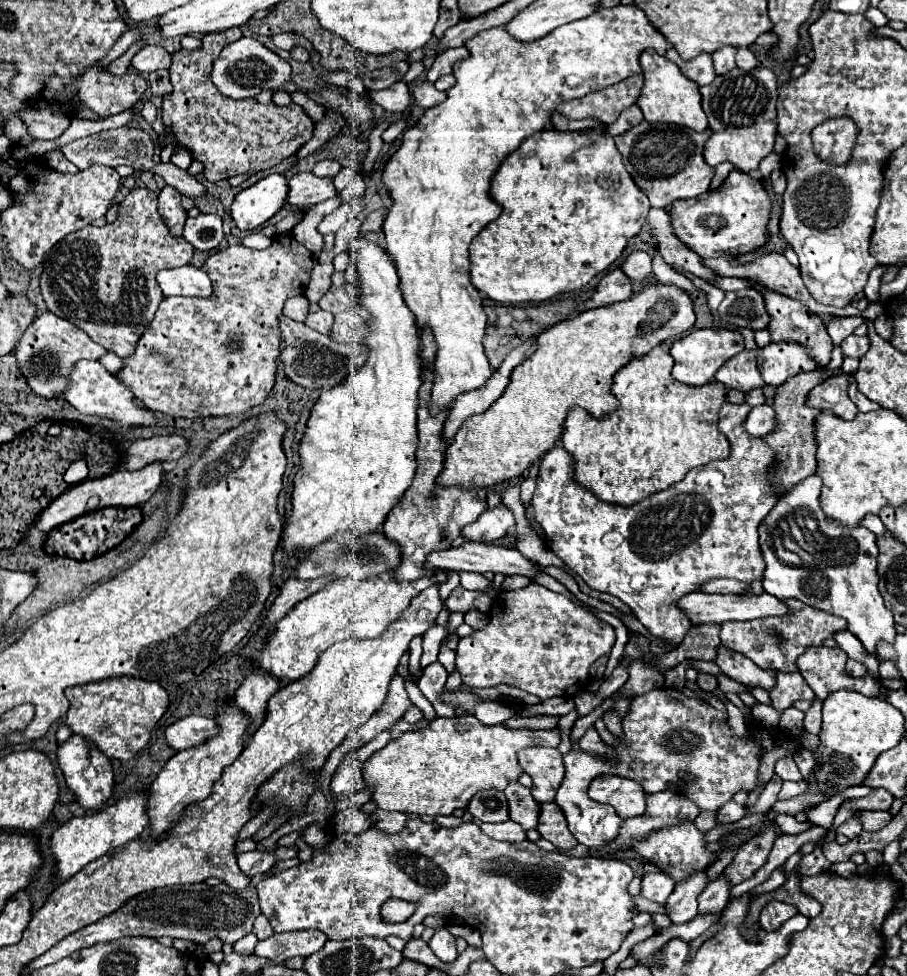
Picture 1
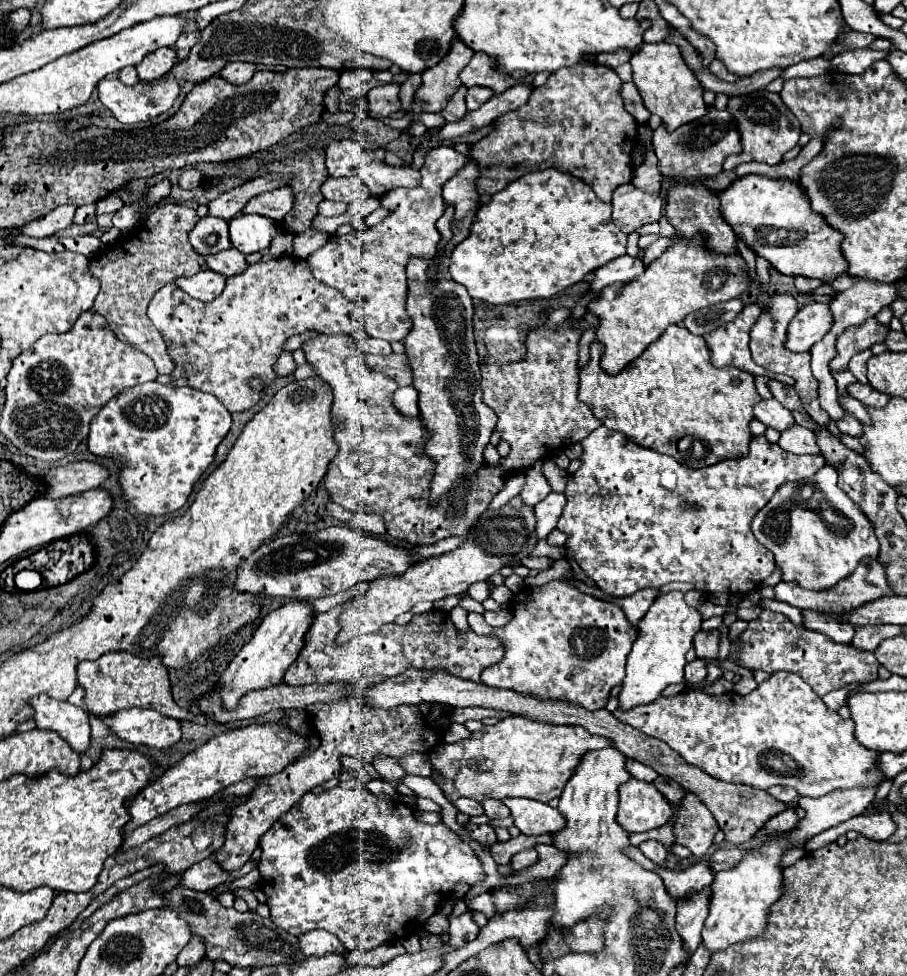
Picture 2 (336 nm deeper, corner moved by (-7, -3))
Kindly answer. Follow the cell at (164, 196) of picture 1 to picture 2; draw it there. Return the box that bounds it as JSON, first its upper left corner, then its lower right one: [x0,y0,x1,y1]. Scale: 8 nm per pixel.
[204,248,246,276]

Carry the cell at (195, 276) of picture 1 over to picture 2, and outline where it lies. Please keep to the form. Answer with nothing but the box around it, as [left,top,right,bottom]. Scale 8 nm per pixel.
[174,270,226,302]

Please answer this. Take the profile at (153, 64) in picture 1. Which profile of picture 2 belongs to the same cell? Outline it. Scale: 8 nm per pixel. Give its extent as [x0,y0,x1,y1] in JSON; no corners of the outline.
[136,48,176,82]

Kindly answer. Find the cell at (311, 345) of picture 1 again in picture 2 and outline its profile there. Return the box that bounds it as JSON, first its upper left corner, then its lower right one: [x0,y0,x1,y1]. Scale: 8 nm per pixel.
[366,354,412,386]

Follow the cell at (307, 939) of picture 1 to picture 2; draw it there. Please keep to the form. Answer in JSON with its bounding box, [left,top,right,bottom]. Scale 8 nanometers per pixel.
[298,930,344,956]

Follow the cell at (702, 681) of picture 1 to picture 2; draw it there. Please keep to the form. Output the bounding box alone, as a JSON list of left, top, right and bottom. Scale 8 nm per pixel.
[686,658,708,684]

